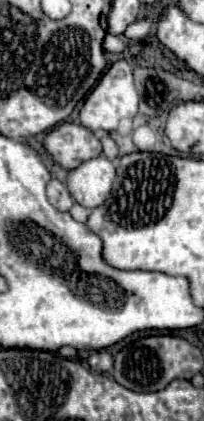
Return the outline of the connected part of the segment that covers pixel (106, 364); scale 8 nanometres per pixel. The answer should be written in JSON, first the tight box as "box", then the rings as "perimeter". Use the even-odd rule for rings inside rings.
{"box":[88,349,112,373],"perimeter":[[[100,349],[100,351],[92,351],[90,357],[88,357],[88,365],[90,369],[94,371],[100,371],[100,373],[110,373],[112,371],[112,355],[106,351],[106,349]]]}

